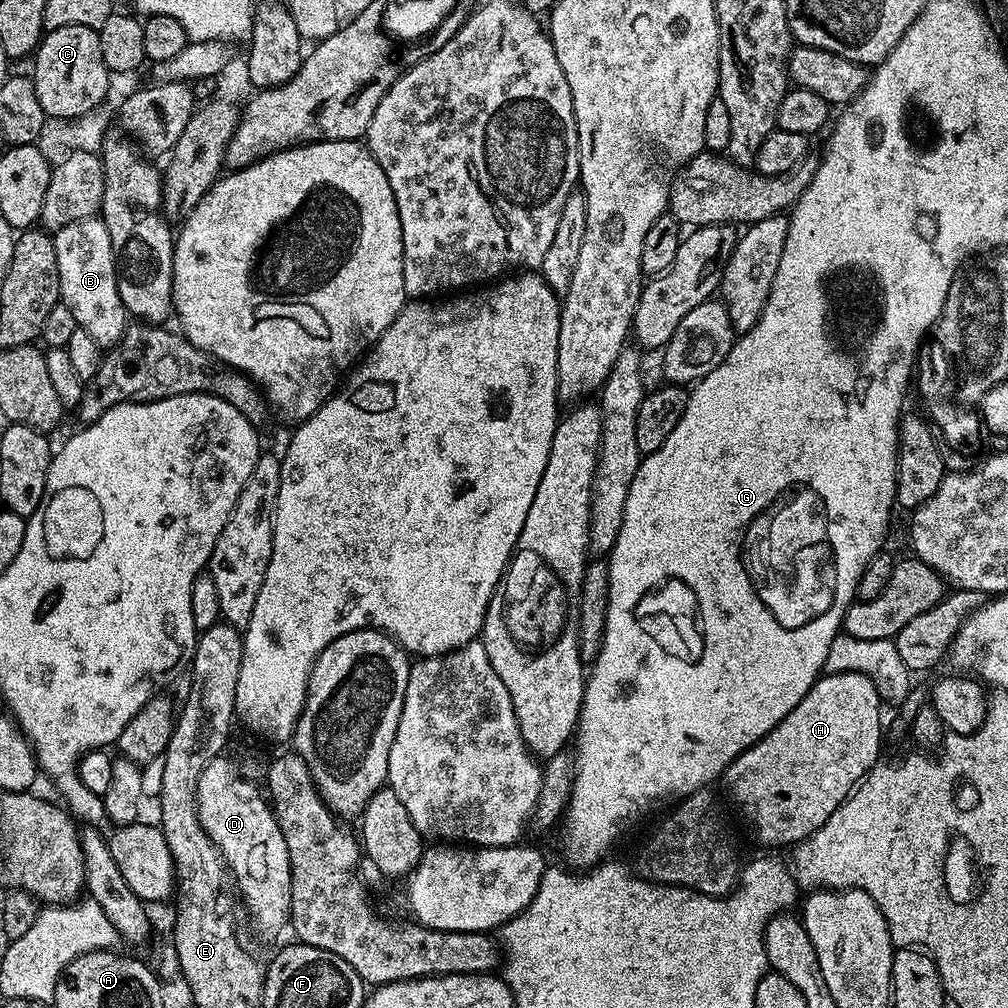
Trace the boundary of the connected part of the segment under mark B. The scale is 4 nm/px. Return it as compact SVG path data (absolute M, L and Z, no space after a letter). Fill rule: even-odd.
M99 215L70 222L55 229L52 236L54 250L58 254L58 282L60 298L70 306L76 326L86 330L102 350L107 350L122 338L130 317L122 298L118 294L116 281L116 259L110 242L110 233Z

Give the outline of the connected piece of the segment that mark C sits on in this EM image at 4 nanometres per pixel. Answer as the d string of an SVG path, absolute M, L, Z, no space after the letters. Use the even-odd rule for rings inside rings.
M58 26L45 31L34 53L36 65L30 69L34 90L45 117L78 121L80 116L95 112L104 102L109 75L102 62L100 33L90 26Z

